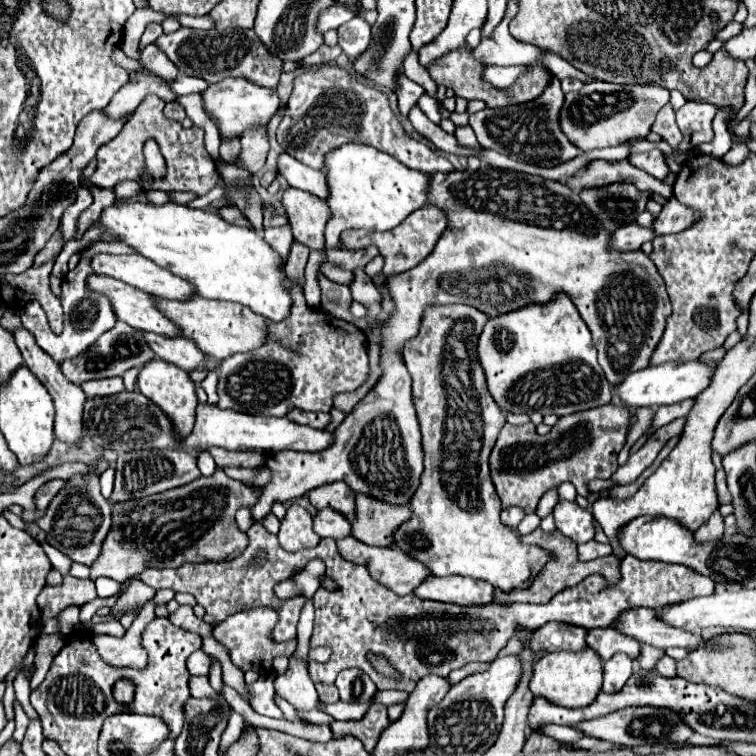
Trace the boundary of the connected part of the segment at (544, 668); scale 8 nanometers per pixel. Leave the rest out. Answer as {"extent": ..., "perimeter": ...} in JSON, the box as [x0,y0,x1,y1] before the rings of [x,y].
{"extent":[530,649,602,709],"perimeter":[[[586,649],[582,653],[548,653],[534,665],[534,675],[530,679],[530,691],[534,697],[544,697],[546,701],[566,707],[566,709],[580,709],[588,707],[602,687],[602,661],[592,651]]]}

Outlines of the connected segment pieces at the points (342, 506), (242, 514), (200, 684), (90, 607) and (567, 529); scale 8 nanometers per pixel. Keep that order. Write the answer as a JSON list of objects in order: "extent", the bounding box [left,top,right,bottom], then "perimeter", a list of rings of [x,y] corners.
[{"extent":[308,481,356,523],"perimeter":[[[334,481],[308,491],[308,499],[316,509],[330,507],[342,513],[350,523],[356,519],[356,495],[344,481]]]},{"extent":[236,509,254,531],"perimeter":[[[240,509],[240,511],[236,513],[236,523],[238,523],[240,531],[248,531],[248,529],[252,527],[252,523],[254,523],[254,519],[252,519],[252,515],[250,515],[250,509]]]},{"extent":[190,677,222,699],"perimeter":[[[190,677],[190,691],[192,691],[192,697],[196,697],[196,695],[206,695],[212,699],[222,697],[218,691],[212,689],[208,677]]]},{"extent":[81,577,136,623],"perimeter":[[[132,577],[132,579],[124,581],[124,583],[122,583],[122,589],[120,589],[120,591],[118,591],[116,595],[112,595],[112,597],[108,597],[105,599],[96,598],[87,604],[84,604],[81,608],[81,623],[90,621],[94,614],[96,614],[98,609],[100,609],[101,607],[114,607],[114,605],[116,605],[116,601],[120,599],[120,595],[122,595],[122,593],[124,593],[124,591],[126,591],[126,589],[130,587],[130,583],[132,583],[132,581],[136,581],[136,579]]]},{"extent":[552,501,594,543],"perimeter":[[[558,501],[552,515],[556,529],[574,543],[586,543],[594,537],[590,509],[580,509],[578,503]]]}]

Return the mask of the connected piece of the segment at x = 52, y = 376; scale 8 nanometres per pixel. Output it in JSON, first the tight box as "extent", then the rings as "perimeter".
{"extent":[12,327,86,443],"perimeter":[[[16,327],[16,329],[12,331],[12,335],[14,335],[14,339],[16,339],[16,345],[18,345],[20,353],[22,353],[24,363],[26,363],[28,369],[40,379],[40,383],[48,389],[48,393],[50,393],[50,397],[52,397],[52,401],[54,401],[54,407],[56,407],[54,433],[56,433],[56,437],[62,439],[62,441],[66,441],[66,443],[76,443],[76,441],[80,439],[80,435],[82,435],[82,409],[84,409],[84,399],[86,399],[84,391],[82,391],[78,385],[70,383],[70,381],[62,375],[60,365],[58,365],[46,351],[42,351],[42,349],[38,347],[38,343],[34,341],[34,335],[32,335],[26,327]]]}

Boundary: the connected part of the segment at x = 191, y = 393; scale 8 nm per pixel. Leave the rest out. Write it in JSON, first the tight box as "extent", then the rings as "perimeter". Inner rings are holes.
{"extent":[138,359,198,437],"perimeter":[[[152,359],[148,363],[144,363],[144,367],[138,373],[138,389],[142,395],[150,397],[158,407],[162,407],[162,411],[166,411],[166,415],[170,415],[170,419],[178,425],[178,435],[184,437],[188,435],[188,431],[192,431],[194,425],[194,409],[198,405],[198,397],[196,397],[196,383],[190,379],[190,373],[160,361],[160,359]]]}

